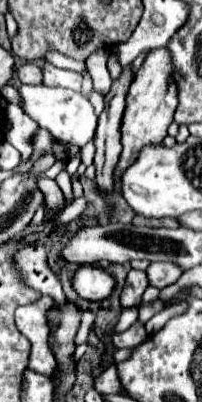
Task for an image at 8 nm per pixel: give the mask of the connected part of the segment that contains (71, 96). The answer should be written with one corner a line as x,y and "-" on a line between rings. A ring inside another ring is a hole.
21,85
17,91
23,97
23,111
33,121
37,121
39,127
47,129
55,139
83,147
95,137
97,115
85,95
69,89
51,89
47,85

